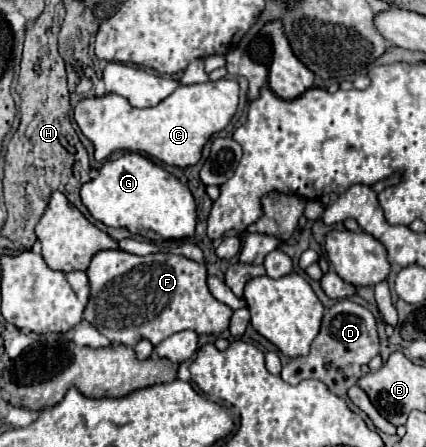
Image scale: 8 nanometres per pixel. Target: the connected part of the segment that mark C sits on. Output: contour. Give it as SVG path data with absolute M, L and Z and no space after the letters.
M232 79L208 81L200 85L180 85L172 95L154 107L136 109L124 97L106 93L102 97L86 97L74 107L74 121L92 141L96 161L108 159L116 151L144 153L156 161L176 167L196 165L204 143L222 131L238 105L238 83Z

